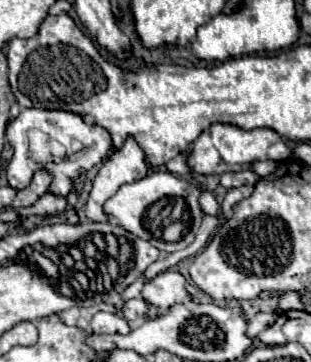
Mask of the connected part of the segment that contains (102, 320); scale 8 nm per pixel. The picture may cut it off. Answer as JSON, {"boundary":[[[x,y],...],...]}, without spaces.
{"boundary":[[[97,313],[91,319],[91,331],[93,333],[121,333],[127,335],[131,329],[127,321],[115,313]]]}

